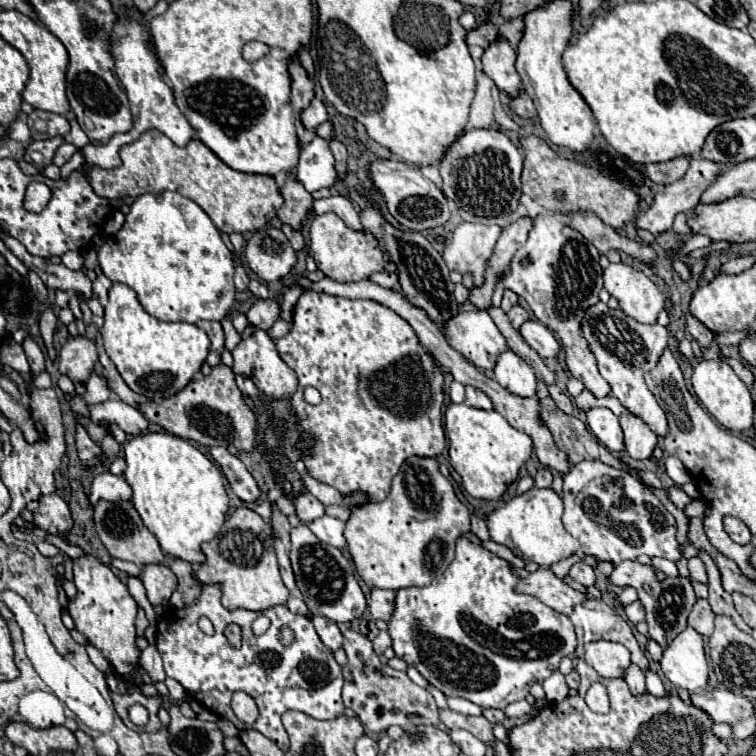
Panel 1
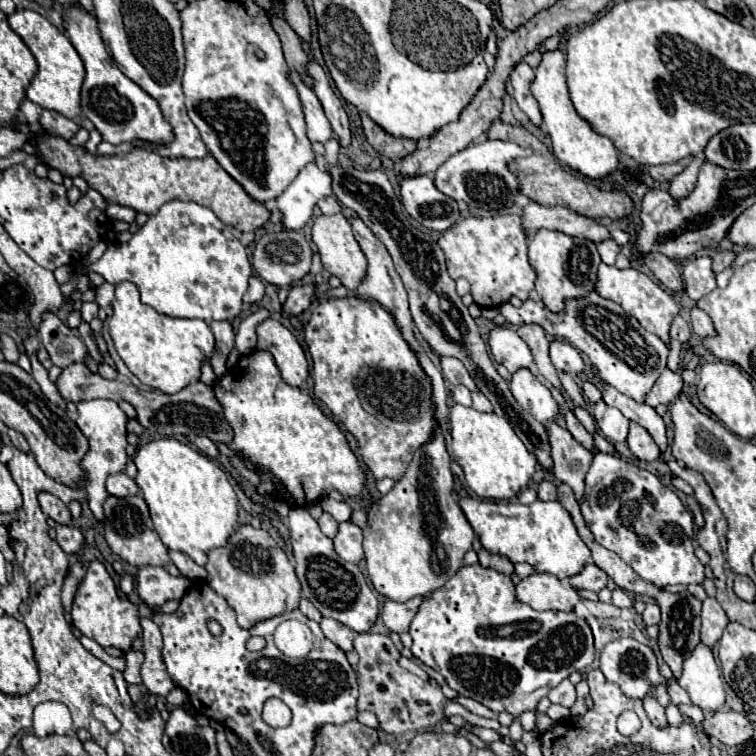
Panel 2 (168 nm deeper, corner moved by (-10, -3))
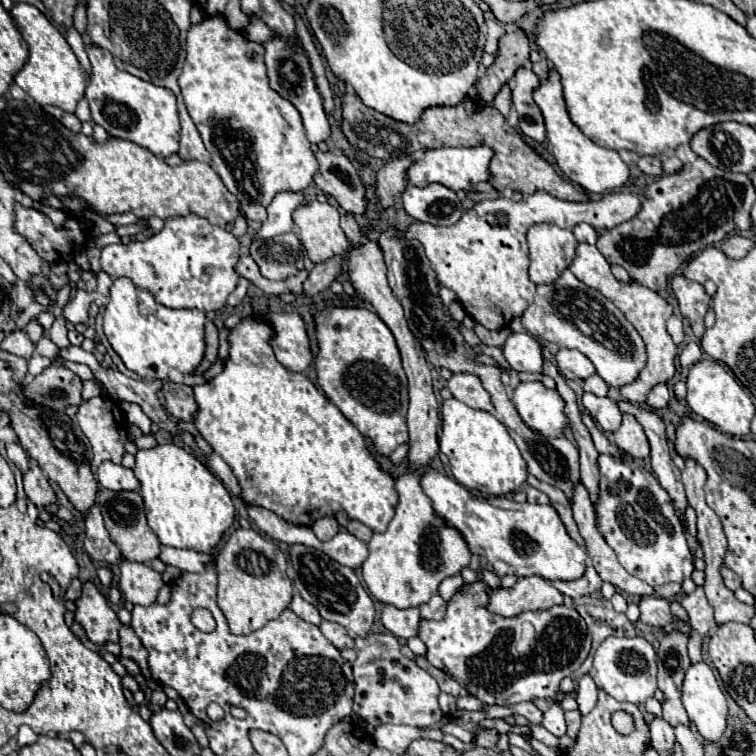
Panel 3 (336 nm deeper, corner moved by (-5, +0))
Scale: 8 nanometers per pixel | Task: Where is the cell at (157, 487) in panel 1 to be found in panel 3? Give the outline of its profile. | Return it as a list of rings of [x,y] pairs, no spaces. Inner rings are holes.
[[[173,443],[139,449],[135,459],[133,473],[141,483],[145,515],[157,539],[169,547],[213,553],[235,517],[233,499],[221,479],[217,479],[199,459]]]

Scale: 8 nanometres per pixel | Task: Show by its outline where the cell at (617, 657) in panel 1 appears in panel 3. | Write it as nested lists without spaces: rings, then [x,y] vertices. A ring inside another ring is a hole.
[[[607,637],[593,659],[593,679],[597,687],[603,687],[617,701],[629,701],[635,705],[645,703],[657,691],[657,665],[651,643],[643,637]]]

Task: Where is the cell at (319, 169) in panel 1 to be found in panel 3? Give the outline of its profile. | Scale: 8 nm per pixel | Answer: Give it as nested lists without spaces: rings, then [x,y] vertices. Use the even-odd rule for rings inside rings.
[[[281,191],[275,195],[275,199],[267,207],[267,221],[261,225],[259,231],[255,231],[253,237],[259,239],[271,239],[275,235],[293,231],[293,211],[307,199],[303,191]]]

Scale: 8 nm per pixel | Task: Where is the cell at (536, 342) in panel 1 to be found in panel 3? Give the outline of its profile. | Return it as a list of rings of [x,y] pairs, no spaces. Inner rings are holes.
[[[561,347],[557,353],[555,353],[555,363],[557,363],[557,369],[559,373],[565,377],[565,379],[587,379],[589,375],[595,373],[595,367],[593,363],[579,351],[575,349],[565,349]]]

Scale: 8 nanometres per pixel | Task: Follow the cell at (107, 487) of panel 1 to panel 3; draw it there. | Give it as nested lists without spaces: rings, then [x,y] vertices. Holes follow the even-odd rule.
[[[101,463],[97,469],[99,485],[111,491],[139,491],[139,481],[131,469],[115,463]]]

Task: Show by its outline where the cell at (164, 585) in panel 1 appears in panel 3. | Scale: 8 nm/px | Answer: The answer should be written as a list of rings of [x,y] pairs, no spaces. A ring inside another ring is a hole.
[[[123,561],[119,589],[123,591],[125,599],[135,605],[151,605],[155,603],[157,591],[163,587],[161,573],[151,569],[145,563],[137,561]]]

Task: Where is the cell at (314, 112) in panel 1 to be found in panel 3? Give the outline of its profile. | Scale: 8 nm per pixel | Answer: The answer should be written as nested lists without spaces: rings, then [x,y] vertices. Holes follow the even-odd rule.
[[[279,35],[275,41],[263,43],[263,45],[265,45],[265,61],[267,61],[267,73],[269,73],[271,87],[297,107],[297,111],[301,113],[305,131],[307,131],[307,139],[311,143],[325,141],[331,135],[331,127],[327,121],[327,113],[323,109],[321,95],[319,95],[315,81],[313,81],[313,71],[311,71],[309,59],[301,51],[293,51],[291,47],[287,47],[287,43]]]

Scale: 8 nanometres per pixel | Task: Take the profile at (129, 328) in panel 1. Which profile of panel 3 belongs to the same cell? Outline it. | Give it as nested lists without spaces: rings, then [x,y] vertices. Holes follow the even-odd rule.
[[[117,277],[109,289],[109,303],[103,315],[103,329],[105,337],[109,339],[113,351],[123,359],[125,367],[143,379],[167,379],[169,371],[175,369],[183,375],[193,373],[195,367],[201,363],[205,353],[205,313],[197,309],[169,309],[153,301],[151,295],[141,293],[131,279]]]

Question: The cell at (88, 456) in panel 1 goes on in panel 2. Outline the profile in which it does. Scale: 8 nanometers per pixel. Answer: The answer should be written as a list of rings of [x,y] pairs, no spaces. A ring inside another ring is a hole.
[[[100,398],[90,400],[90,402],[80,402],[78,404],[78,414],[80,416],[76,418],[76,424],[90,442],[90,450],[82,460],[82,468],[86,470],[88,504],[90,504],[90,510],[96,516],[96,520],[104,522],[102,504],[108,498],[104,482],[110,474],[124,472],[124,466],[128,462],[128,456],[126,456],[126,444],[128,444],[128,440],[126,440],[126,436],[128,436],[126,422],[128,422],[128,416],[118,408],[118,404],[114,400],[100,400]]]

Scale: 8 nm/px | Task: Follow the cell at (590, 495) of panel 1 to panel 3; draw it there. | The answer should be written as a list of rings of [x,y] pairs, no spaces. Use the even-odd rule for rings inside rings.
[[[599,455],[599,499],[593,503],[595,507],[595,525],[607,545],[615,551],[619,563],[637,579],[643,579],[651,587],[661,587],[665,583],[683,583],[683,579],[691,577],[693,573],[693,555],[687,545],[687,537],[683,531],[683,523],[675,513],[673,499],[669,493],[659,485],[655,475],[631,457],[613,457],[613,455]]]

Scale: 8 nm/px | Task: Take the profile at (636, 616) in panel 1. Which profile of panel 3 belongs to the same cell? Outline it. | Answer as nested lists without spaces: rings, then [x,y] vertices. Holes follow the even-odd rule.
[[[643,597],[639,607],[641,607],[641,621],[651,627],[663,627],[673,621],[669,613],[669,601],[663,597]]]

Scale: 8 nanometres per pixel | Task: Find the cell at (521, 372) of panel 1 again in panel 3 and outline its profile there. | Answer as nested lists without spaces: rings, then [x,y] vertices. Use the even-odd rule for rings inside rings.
[[[519,383],[513,391],[513,405],[533,431],[547,437],[561,435],[567,425],[563,399],[555,389],[547,389],[543,383]]]

